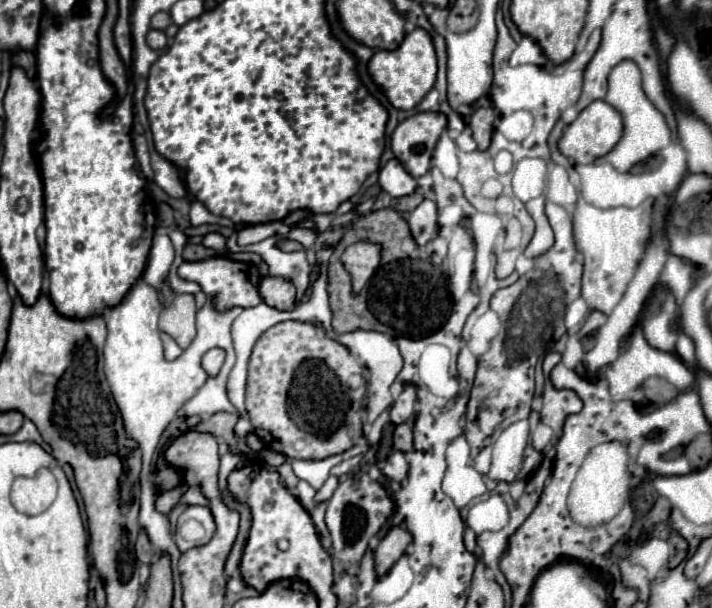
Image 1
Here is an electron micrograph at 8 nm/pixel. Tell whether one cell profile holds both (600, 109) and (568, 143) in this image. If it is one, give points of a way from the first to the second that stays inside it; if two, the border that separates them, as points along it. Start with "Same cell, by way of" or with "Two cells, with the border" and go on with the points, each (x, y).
Same cell, by way of (580, 123)

